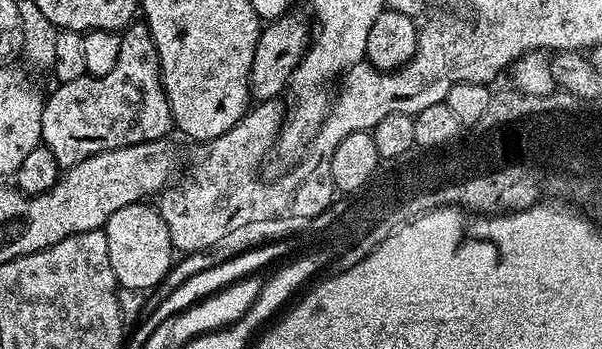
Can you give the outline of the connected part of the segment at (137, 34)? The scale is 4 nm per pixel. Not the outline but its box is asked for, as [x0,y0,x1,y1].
[41,20,172,168]

